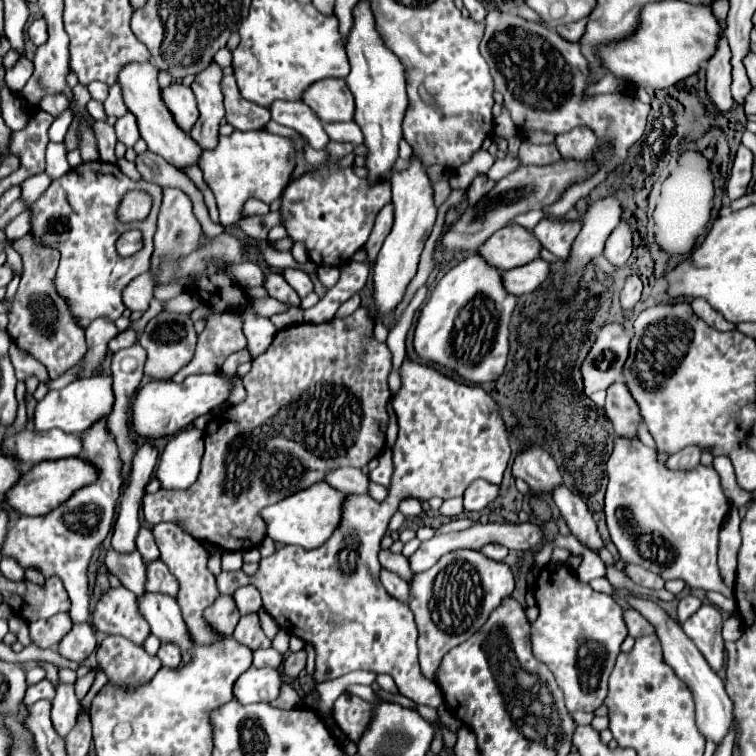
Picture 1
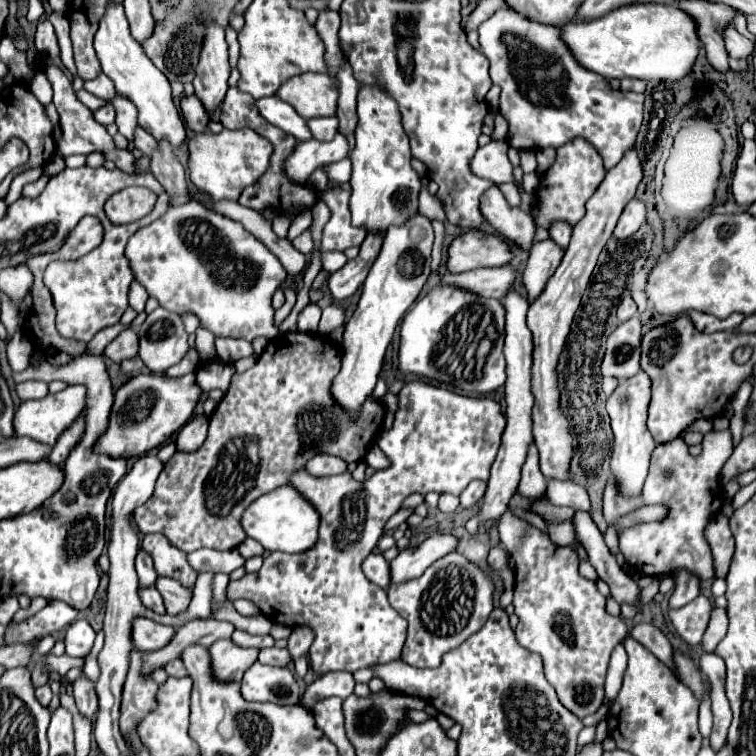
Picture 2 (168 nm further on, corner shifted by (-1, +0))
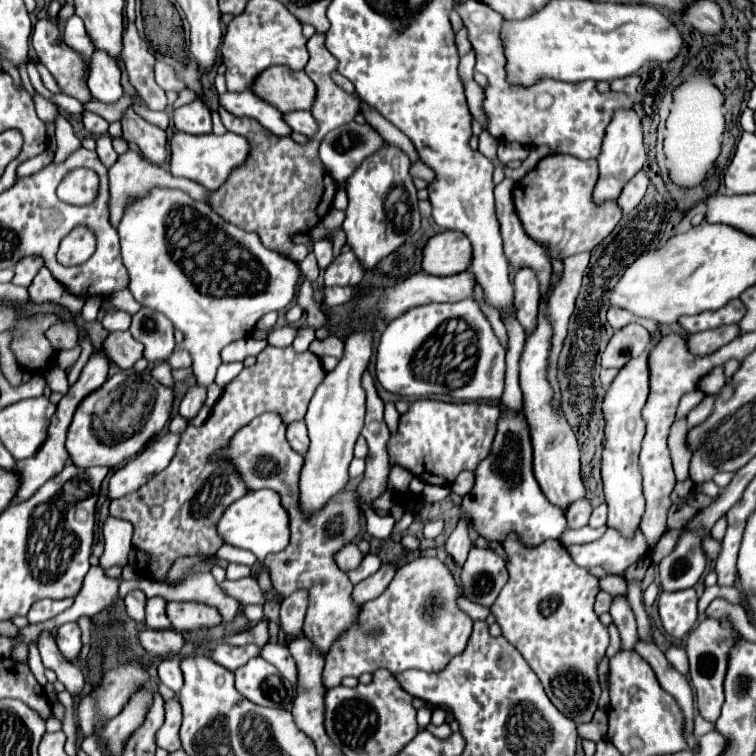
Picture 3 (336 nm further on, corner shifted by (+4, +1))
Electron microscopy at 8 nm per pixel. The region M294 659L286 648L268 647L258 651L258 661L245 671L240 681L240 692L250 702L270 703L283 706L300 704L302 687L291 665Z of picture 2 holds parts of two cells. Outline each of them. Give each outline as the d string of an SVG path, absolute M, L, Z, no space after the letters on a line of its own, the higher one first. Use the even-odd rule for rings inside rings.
M271 646L258 651L258 661L265 665L288 668L291 667L294 659L286 648Z
M255 661L240 681L240 692L250 702L283 706L300 704L302 687L291 667L281 668Z

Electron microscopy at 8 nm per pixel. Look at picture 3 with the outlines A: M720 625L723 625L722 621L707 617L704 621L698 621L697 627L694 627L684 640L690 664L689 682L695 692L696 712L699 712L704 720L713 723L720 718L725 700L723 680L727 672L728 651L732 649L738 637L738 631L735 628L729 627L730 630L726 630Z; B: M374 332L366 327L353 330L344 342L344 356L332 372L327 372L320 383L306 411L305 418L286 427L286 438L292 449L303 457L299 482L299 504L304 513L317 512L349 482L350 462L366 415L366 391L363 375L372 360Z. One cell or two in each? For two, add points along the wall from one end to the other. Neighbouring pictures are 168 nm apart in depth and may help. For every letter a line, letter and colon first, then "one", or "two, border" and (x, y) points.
A: one
B: two, border (304, 419), (308, 437), (308, 449), (304, 457)

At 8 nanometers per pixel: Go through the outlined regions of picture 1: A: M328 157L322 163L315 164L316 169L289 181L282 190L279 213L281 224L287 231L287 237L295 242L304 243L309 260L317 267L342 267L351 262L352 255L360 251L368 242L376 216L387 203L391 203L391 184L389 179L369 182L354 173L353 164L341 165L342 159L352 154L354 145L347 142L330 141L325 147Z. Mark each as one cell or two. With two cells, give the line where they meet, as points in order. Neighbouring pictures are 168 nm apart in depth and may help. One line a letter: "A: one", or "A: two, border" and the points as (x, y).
A: one

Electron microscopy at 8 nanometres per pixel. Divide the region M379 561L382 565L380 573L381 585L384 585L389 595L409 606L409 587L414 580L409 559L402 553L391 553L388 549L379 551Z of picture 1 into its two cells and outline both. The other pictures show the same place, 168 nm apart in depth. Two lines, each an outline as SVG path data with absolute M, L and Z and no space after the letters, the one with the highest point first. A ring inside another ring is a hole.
M381 549L379 551L379 561L382 568L388 572L396 573L397 576L407 581L408 584L414 580L415 573L412 572L409 559L402 553L391 553L388 549Z
M383 568L380 573L380 582L381 585L384 585L384 588L388 591L389 595L395 597L397 601L401 601L404 605L409 606L410 584L408 584L407 581L404 581L404 579L397 576L396 573L388 572Z

